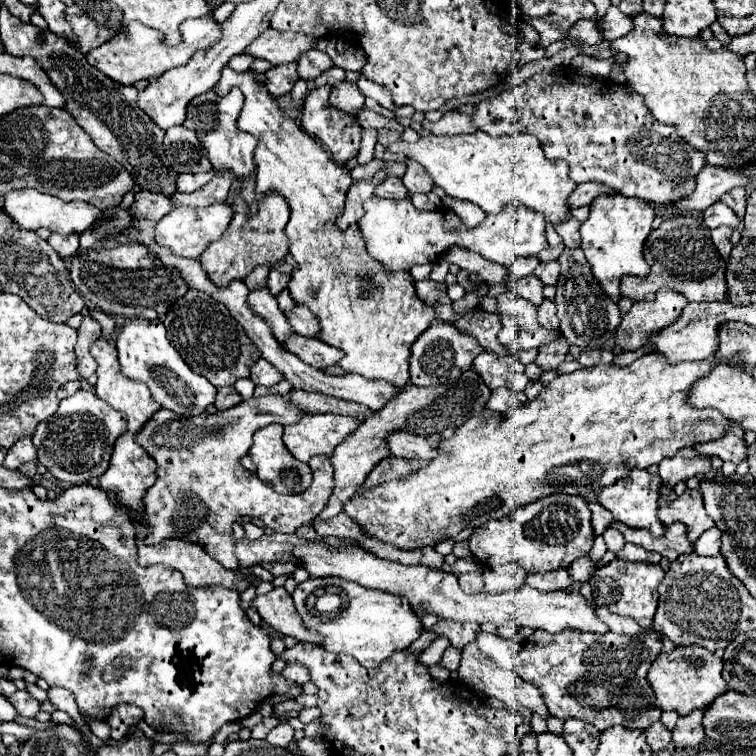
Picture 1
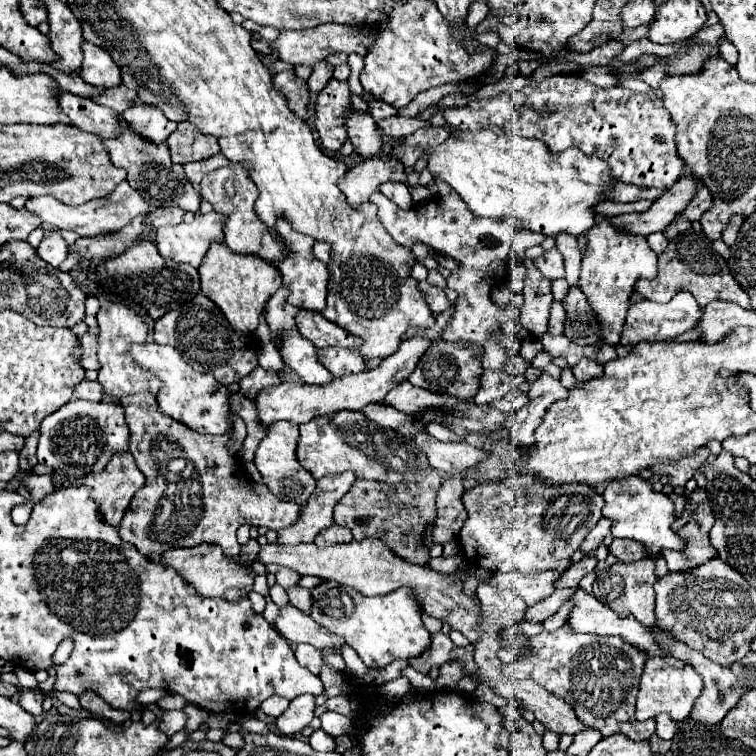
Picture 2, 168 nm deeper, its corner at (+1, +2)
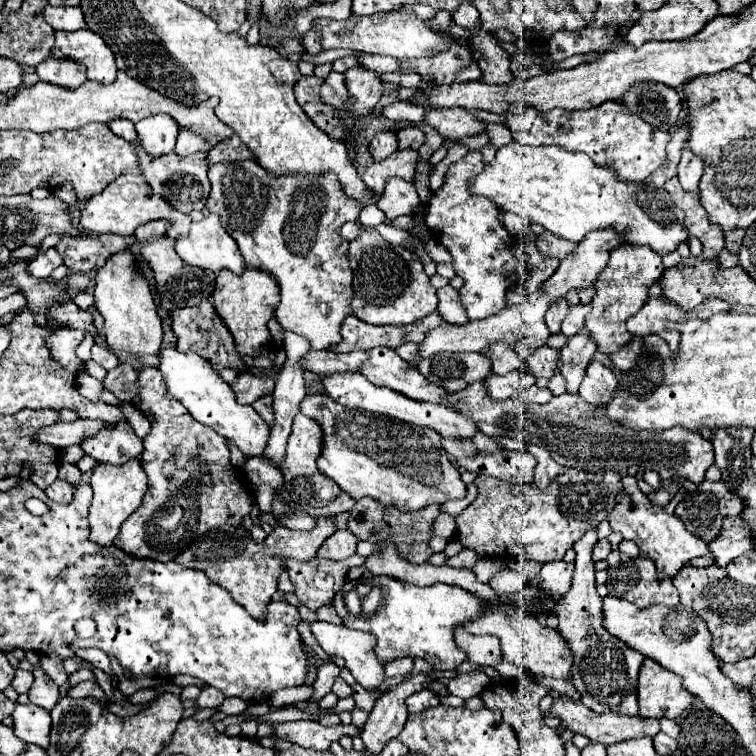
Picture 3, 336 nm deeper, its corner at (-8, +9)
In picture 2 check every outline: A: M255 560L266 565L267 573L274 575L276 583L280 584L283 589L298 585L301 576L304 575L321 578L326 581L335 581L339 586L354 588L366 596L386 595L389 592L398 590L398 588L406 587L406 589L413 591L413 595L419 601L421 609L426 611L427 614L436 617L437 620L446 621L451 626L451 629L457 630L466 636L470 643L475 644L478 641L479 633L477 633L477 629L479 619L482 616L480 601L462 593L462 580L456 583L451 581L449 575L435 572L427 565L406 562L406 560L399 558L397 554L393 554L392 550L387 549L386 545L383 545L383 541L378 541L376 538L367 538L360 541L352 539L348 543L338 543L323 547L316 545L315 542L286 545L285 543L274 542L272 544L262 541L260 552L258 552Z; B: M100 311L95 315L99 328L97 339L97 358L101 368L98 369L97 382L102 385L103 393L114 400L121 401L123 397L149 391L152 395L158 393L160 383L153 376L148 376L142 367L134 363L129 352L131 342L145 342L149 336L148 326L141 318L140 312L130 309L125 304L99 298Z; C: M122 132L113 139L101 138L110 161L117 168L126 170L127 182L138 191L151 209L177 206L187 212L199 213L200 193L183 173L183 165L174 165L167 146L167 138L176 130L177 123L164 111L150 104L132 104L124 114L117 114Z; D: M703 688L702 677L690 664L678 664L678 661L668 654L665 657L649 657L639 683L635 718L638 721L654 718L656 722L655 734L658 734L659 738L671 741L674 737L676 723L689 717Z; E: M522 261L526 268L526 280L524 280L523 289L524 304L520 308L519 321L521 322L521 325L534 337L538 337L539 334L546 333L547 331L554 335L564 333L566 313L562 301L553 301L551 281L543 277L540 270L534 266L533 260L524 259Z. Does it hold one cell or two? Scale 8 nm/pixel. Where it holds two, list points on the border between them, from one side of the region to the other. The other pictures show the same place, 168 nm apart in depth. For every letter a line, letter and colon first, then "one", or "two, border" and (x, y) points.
A: two, border (266, 565), (286, 565), (301, 575)
B: one
C: two, border (123, 114), (123, 117), (136, 132), (151, 141), (166, 143)
D: two, border (654, 718), (660, 712), (665, 711), (677, 722)
E: two, border (553, 301), (547, 317), (547, 330)

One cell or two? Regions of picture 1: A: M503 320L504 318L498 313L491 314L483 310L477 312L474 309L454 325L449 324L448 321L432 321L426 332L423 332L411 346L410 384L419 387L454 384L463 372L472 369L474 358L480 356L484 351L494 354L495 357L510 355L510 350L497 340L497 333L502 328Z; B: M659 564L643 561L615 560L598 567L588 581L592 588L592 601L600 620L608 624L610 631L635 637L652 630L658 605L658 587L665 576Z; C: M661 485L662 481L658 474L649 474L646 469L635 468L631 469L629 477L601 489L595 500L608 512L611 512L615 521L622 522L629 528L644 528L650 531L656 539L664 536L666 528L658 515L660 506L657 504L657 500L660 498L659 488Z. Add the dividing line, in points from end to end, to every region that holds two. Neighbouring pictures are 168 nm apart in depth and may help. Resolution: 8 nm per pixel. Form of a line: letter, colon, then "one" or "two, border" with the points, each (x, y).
A: two, border (453, 325), (472, 335), (484, 350)
B: two, border (595, 606), (605, 606), (612, 613), (629, 616), (648, 630)
C: one

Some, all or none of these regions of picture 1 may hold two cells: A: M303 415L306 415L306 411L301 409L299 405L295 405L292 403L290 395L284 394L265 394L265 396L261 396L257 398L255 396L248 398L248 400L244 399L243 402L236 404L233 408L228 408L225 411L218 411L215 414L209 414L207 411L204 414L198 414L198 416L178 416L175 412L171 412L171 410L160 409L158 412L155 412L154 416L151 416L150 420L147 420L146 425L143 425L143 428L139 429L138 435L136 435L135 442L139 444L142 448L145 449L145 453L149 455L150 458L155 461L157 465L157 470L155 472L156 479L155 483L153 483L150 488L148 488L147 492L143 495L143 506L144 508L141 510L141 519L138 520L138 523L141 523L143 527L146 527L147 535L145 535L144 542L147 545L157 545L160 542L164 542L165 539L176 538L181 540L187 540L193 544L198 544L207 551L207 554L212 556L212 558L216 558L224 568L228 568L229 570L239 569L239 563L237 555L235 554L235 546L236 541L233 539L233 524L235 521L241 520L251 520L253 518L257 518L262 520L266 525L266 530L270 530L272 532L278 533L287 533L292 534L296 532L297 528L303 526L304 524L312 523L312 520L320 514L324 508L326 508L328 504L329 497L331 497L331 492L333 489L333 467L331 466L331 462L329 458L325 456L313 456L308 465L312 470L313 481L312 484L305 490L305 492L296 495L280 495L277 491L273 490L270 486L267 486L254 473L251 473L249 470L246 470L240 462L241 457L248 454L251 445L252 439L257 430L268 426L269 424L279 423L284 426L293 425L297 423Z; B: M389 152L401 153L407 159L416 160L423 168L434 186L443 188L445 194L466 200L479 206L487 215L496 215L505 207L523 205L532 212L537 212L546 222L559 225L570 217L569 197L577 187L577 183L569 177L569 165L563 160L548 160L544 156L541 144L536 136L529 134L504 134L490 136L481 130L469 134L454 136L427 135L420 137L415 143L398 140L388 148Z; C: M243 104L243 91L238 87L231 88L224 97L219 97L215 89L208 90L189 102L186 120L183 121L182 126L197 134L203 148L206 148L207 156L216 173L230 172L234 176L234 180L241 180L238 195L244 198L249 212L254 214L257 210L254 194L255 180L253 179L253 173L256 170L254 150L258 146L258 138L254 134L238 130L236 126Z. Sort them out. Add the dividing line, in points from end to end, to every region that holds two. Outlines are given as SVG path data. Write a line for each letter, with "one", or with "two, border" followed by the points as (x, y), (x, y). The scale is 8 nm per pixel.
A: one
B: one
C: one

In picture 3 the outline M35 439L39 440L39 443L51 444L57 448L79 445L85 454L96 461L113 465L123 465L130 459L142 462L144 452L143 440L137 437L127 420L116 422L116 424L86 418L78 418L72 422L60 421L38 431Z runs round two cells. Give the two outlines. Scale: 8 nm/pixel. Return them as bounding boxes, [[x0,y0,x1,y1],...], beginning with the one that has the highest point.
[[35,418,113,448],[80,420,144,465]]

